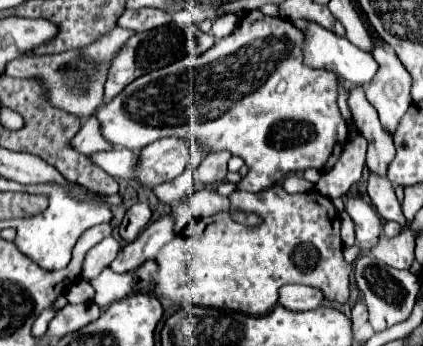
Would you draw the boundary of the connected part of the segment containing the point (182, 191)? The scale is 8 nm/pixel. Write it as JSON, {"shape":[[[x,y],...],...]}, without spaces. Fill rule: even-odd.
{"shape":[[[190,168],[185,169],[179,178],[155,188],[157,198],[169,204],[175,212],[175,232],[183,232],[190,223],[196,220],[190,211],[188,202],[193,192],[195,192],[194,180]]]}

